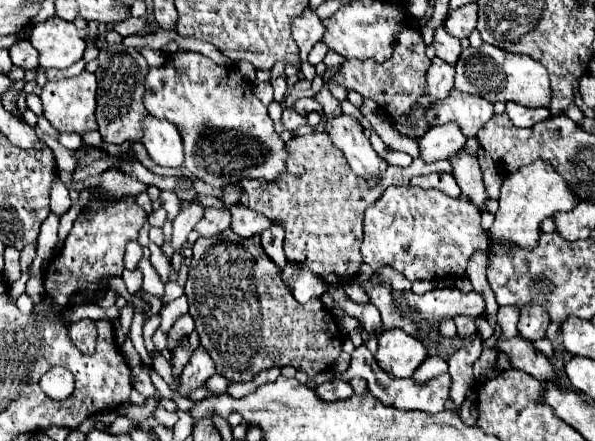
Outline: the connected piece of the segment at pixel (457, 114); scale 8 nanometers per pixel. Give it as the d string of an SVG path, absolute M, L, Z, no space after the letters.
M455 88L449 92L445 100L437 100L425 110L425 120L429 126L439 126L455 120L467 136L475 136L477 130L491 118L493 104L489 104L481 96L463 94Z

